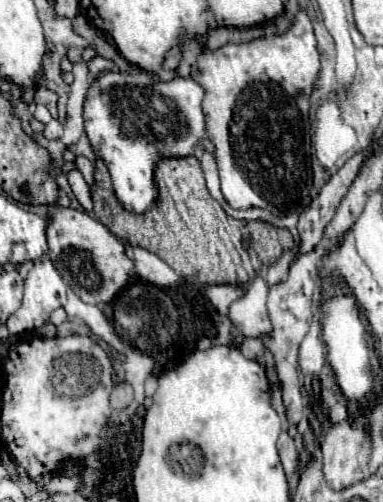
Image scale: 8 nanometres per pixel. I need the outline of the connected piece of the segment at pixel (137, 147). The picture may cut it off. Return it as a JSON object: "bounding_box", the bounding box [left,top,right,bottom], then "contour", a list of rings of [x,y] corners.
{"bounding_box":[83,76,205,212],"contour":[[[181,76],[165,84],[153,82],[153,86],[89,86],[83,110],[85,132],[97,156],[107,164],[115,194],[127,210],[145,212],[155,202],[153,170],[159,156],[193,154],[197,140],[205,134],[201,100],[203,88]]]}

